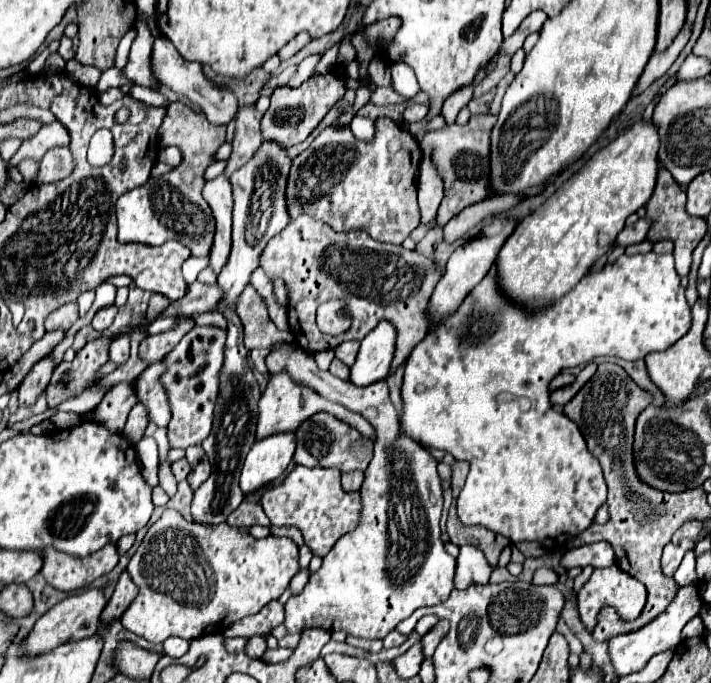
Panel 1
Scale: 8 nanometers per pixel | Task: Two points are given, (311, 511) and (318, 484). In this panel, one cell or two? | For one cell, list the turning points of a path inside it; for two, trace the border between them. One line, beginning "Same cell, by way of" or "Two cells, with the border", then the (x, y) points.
Same cell, by way of (318, 498)

